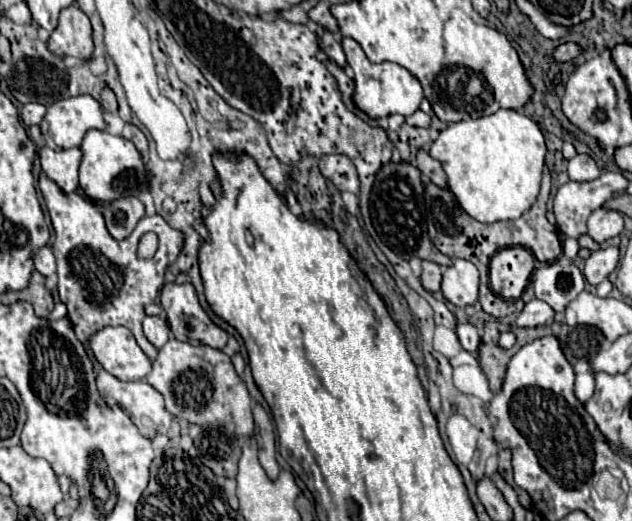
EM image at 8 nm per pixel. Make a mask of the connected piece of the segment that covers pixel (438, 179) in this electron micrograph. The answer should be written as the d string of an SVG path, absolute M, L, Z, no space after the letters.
M423 148L417 152L417 168L421 170L421 174L425 174L431 182L435 182L441 188L447 188L445 182L445 172L441 168L441 164L429 156L429 152L425 152Z

